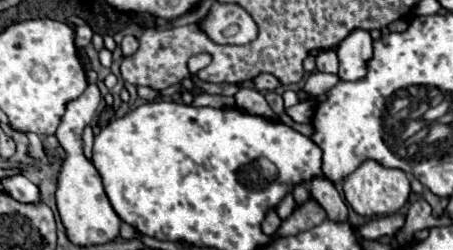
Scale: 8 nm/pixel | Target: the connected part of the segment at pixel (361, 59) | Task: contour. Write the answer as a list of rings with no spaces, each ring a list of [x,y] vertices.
[[[365,29],[351,31],[339,45],[337,45],[337,57],[339,57],[339,77],[345,81],[355,81],[365,77],[365,63],[371,59],[371,33]]]

